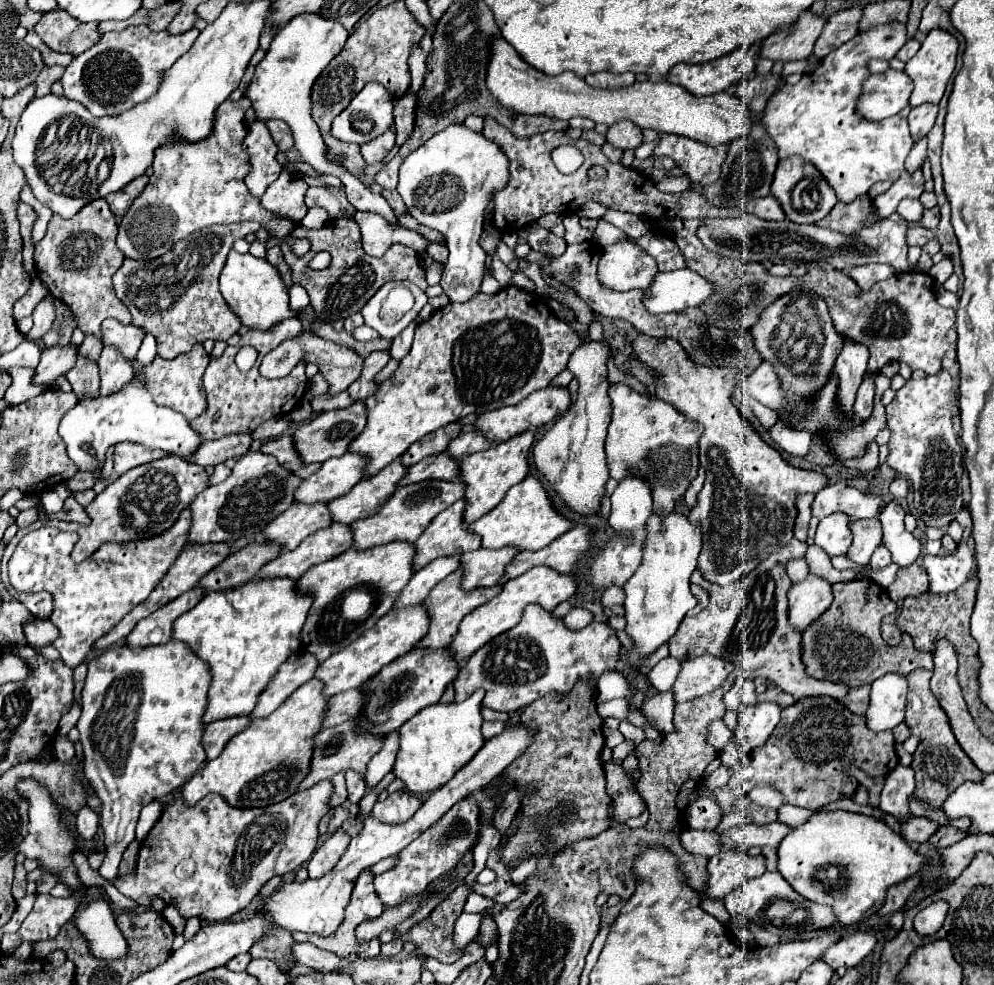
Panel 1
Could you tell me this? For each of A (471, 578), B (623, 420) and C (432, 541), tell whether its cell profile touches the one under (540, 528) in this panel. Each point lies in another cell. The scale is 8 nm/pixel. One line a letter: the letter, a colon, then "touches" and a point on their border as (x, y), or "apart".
A: touches (499, 549)
B: apart
C: touches (474, 536)

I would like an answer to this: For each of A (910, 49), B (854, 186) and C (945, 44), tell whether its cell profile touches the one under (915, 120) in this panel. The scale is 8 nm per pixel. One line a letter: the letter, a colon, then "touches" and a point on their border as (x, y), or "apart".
A: apart
B: touches (909, 130)
C: touches (924, 103)

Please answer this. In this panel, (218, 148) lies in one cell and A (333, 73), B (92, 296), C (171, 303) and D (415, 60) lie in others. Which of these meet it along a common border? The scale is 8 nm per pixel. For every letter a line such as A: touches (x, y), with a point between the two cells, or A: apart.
A: apart
B: touches (116, 244)
C: touches (191, 234)
D: apart

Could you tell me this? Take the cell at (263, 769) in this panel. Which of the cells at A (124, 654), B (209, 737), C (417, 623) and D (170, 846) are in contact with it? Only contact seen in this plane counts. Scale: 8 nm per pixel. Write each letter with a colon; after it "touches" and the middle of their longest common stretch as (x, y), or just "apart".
A: touches (192, 775)
B: touches (228, 741)
C: touches (321, 687)
D: touches (230, 805)

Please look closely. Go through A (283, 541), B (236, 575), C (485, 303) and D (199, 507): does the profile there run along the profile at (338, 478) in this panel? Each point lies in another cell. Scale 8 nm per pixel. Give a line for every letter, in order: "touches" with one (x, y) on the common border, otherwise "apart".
A: touches (310, 504)
B: apart
C: touches (358, 456)
D: touches (295, 490)

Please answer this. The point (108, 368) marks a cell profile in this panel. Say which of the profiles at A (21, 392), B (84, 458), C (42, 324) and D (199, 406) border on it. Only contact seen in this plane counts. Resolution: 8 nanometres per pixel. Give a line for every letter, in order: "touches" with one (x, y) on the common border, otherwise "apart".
A: apart
B: touches (117, 390)
C: apart
D: touches (133, 368)

